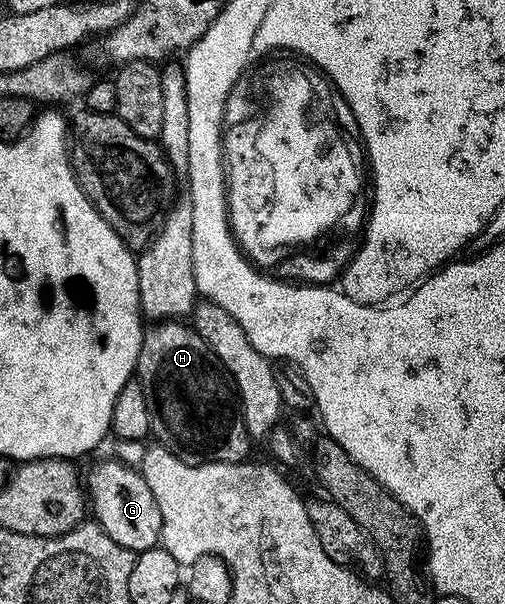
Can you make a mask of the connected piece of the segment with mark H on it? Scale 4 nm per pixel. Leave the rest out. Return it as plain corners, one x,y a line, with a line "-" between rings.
161,321
150,327
153,328
150,331
148,328
141,336
135,377
143,385
143,393
147,397
152,438
191,465
246,462
250,458
251,440
243,421
241,398
237,396
237,387
219,357
211,353
207,341
203,341
188,322

